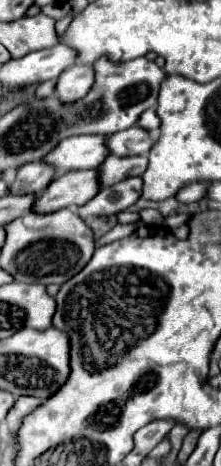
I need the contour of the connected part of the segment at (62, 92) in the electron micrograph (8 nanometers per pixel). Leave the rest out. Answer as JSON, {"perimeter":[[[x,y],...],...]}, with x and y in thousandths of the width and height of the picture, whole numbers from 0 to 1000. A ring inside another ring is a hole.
{"perimeter":[[[321,142],[285,150],[285,159],[258,172],[249,202],[276,223],[330,223],[394,206],[421,176],[421,146],[403,142]]]}

